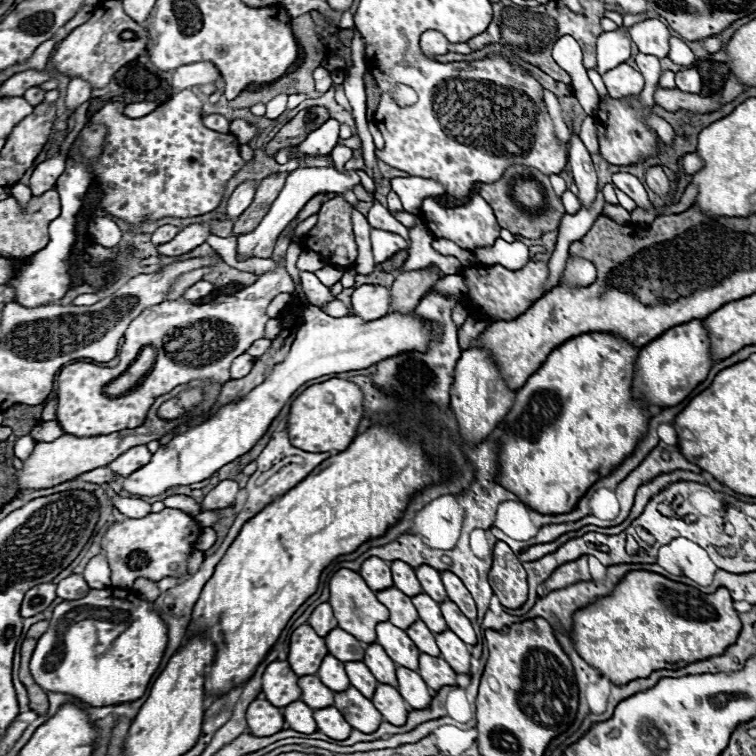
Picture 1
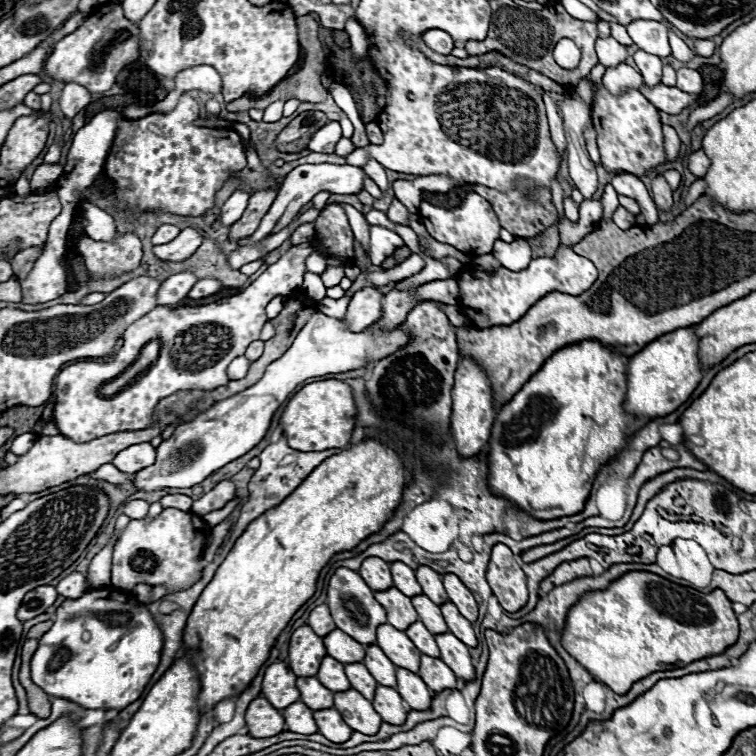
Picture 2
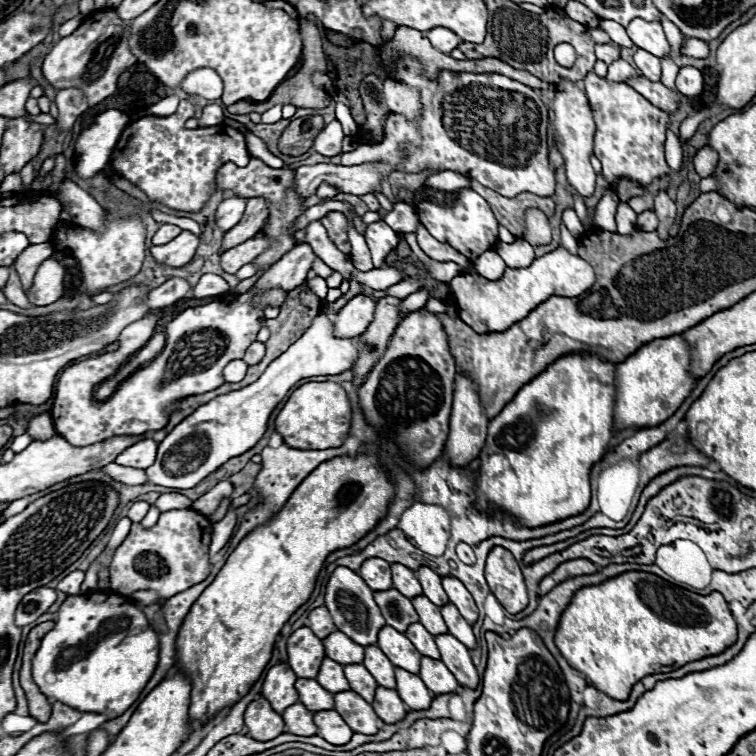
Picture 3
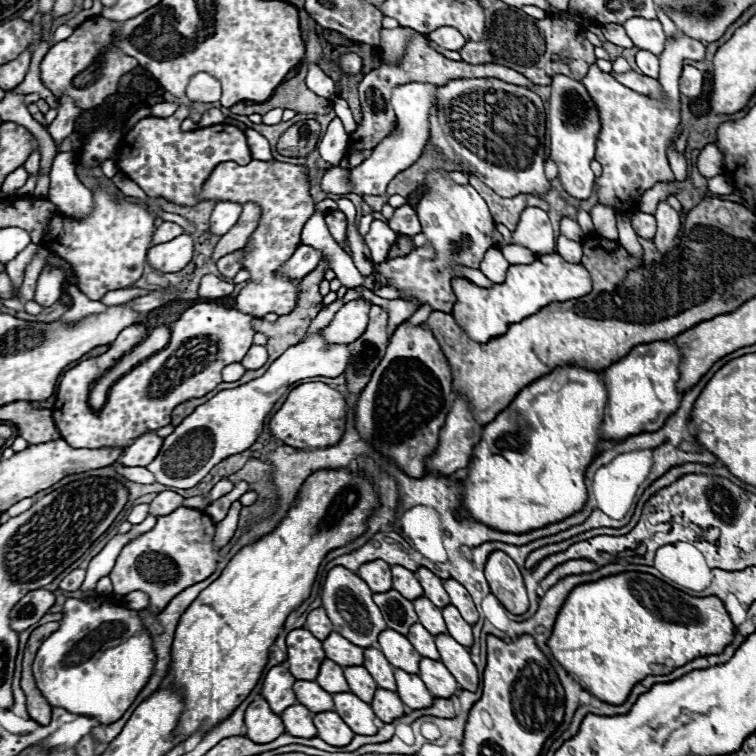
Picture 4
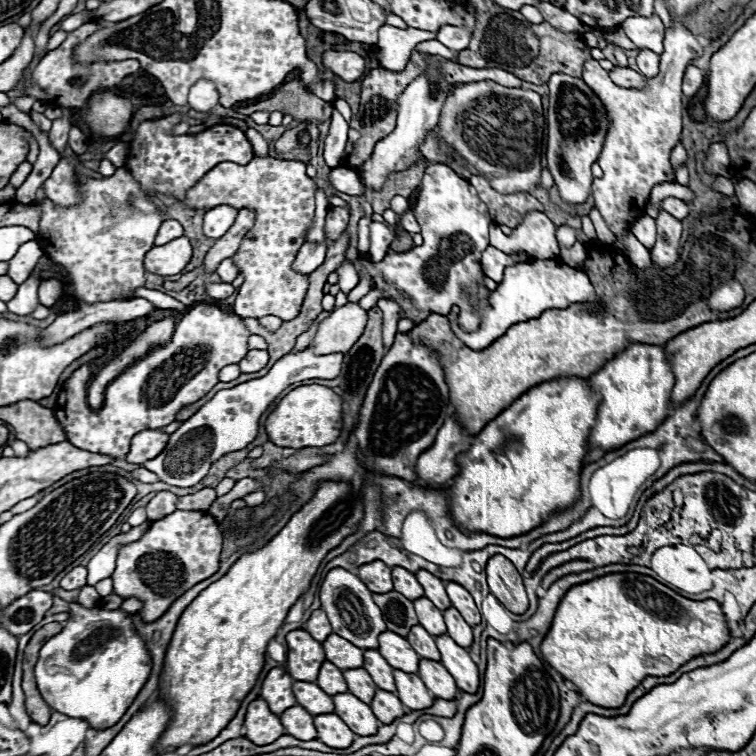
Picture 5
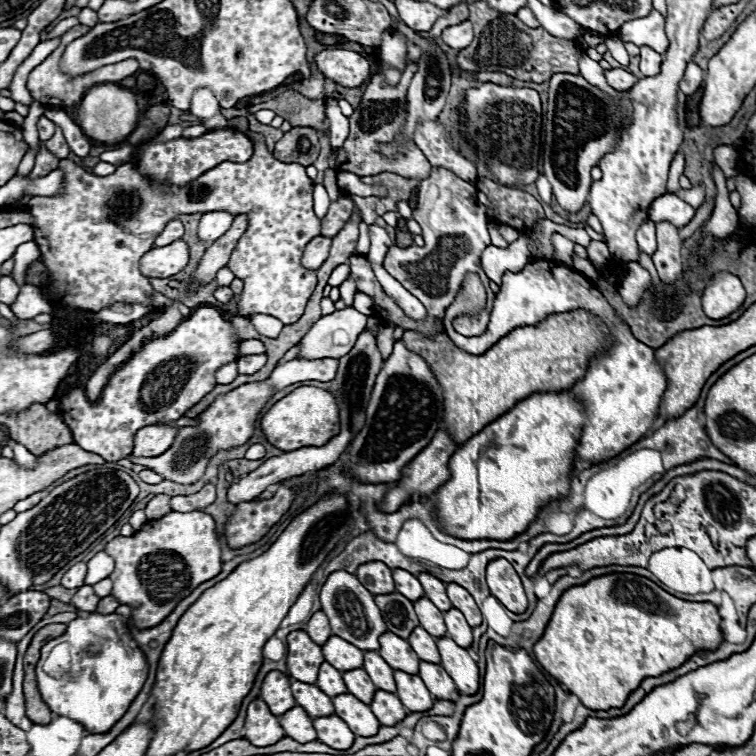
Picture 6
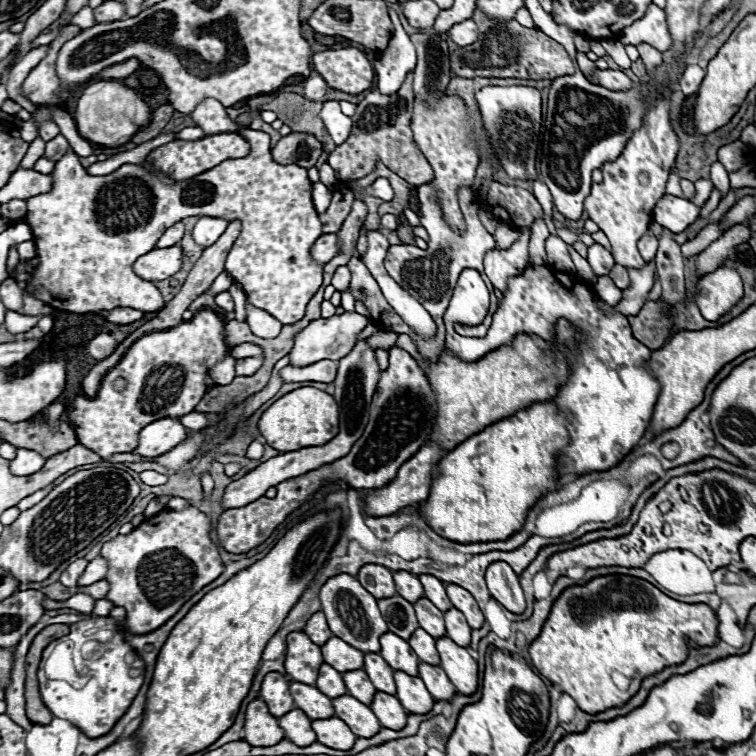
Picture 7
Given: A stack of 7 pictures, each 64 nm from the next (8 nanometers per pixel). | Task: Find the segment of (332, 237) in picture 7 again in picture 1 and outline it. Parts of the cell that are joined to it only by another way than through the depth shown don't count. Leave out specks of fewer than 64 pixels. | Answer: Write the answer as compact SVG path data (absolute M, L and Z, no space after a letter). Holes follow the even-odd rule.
M278 264L274 272L262 274L252 286L242 288L232 296L218 296L208 304L190 302L162 302L144 310L136 320L130 322L116 364L90 364L76 362L64 366L58 374L58 410L56 420L62 430L72 436L102 436L110 432L120 432L126 428L138 428L144 424L146 414L154 400L168 394L180 384L190 384L192 380L202 382L228 382L230 364L236 356L244 354L254 340L264 336L264 326L268 322L266 306L278 294L292 294L296 288L286 266ZM234 334L234 340L232 340ZM146 344L156 346L156 362L142 382L120 396L106 396L104 386L114 380L114 376L126 370L138 348Z

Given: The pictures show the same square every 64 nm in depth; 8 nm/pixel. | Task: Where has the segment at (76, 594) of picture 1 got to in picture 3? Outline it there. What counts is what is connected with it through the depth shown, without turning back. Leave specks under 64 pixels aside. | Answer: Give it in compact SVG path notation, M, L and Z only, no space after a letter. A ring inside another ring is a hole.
M74 570L72 574L68 574L60 584L58 584L58 590L60 592L66 592L68 596L76 596L80 594L80 584L84 580L84 572L82 570Z

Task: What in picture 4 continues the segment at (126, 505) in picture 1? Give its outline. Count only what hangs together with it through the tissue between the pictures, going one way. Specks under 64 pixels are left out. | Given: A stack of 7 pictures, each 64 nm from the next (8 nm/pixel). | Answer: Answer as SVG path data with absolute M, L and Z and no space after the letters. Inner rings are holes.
M138 504L138 506L132 508L132 512L128 516L128 522L130 524L140 524L146 516L148 516L148 504Z

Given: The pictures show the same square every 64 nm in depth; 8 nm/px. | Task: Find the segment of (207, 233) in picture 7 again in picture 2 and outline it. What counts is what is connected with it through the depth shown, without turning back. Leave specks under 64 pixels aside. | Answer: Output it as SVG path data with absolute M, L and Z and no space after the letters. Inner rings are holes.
M236 190L226 202L224 206L220 208L220 222L224 226L230 226L234 224L234 220L238 220L238 216L242 216L242 212L246 210L246 204L248 204L248 198L250 194L246 194L244 190Z

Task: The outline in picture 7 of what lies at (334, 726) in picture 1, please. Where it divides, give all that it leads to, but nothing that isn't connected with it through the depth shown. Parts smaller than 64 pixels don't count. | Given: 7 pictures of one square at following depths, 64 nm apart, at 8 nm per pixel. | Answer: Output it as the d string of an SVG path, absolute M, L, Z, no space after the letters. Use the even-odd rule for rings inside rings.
M336 716L326 720L312 720L312 728L318 736L318 742L334 750L350 750L356 742L356 736L350 732L350 728Z

